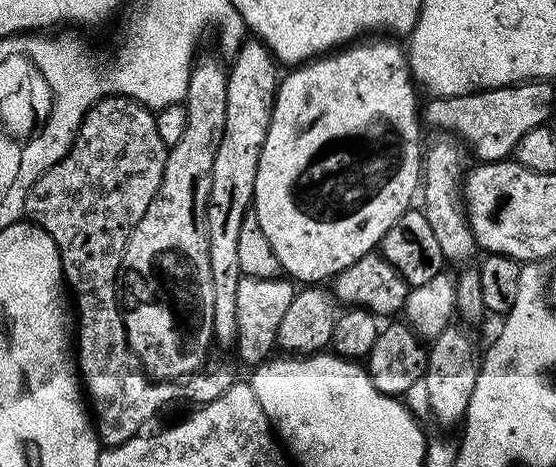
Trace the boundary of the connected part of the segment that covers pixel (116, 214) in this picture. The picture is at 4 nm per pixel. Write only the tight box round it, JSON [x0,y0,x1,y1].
[25,95,183,447]

